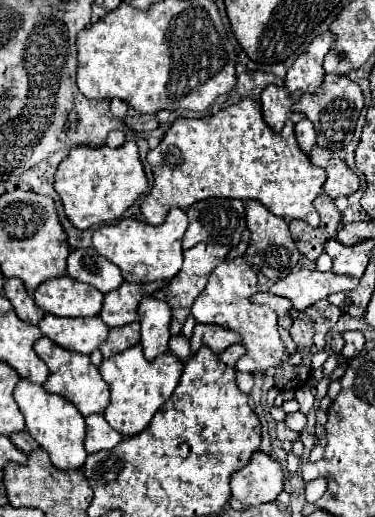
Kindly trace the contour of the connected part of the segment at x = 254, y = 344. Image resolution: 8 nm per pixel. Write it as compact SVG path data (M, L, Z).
M243 257L227 259L215 267L215 271L209 275L209 281L203 289L203 293L195 299L191 313L197 323L213 323L223 325L233 331L239 331L243 337L243 345L247 353L237 361L239 371L261 371L265 373L271 367L277 367L283 361L285 345L279 337L279 325L277 315L267 305L255 305L251 297L257 291L257 273L251 269L251 265Z

